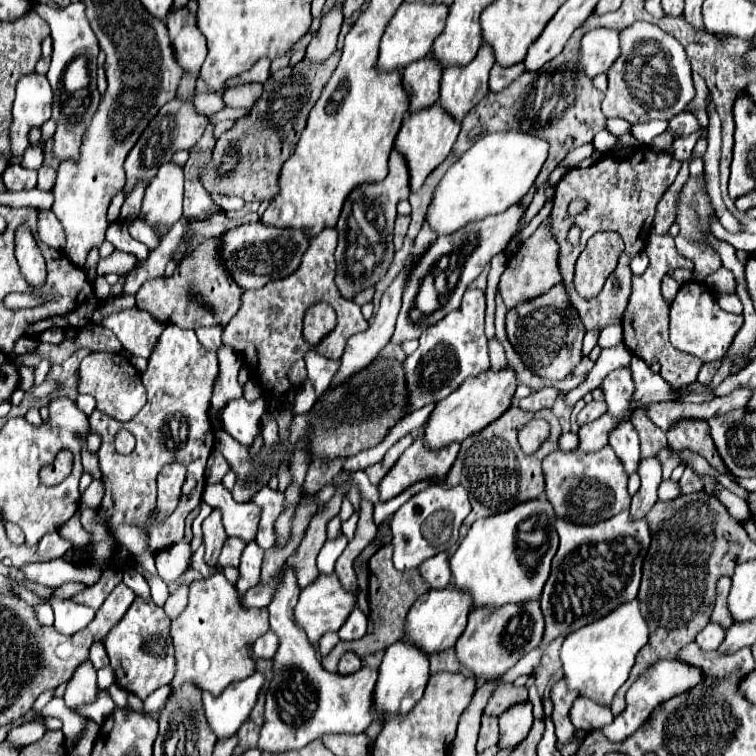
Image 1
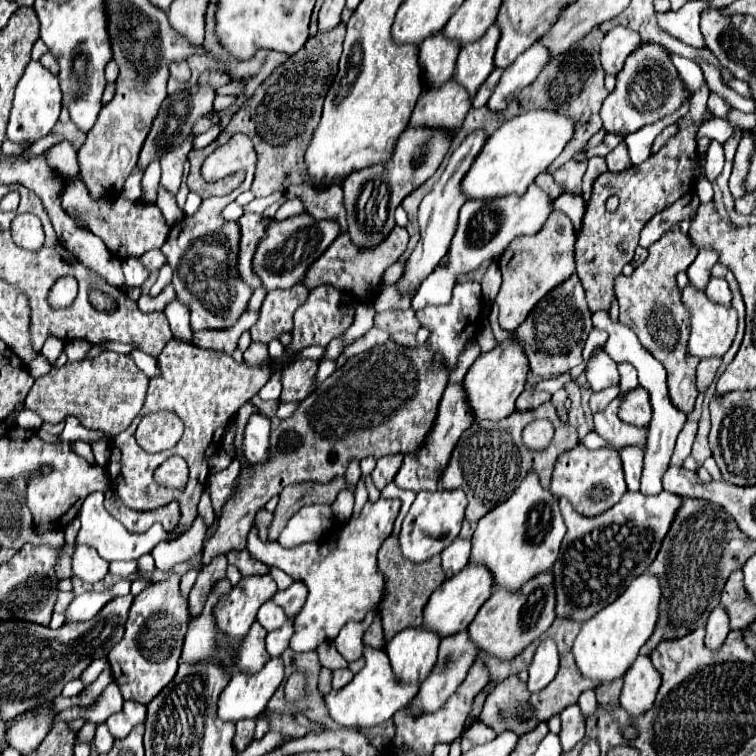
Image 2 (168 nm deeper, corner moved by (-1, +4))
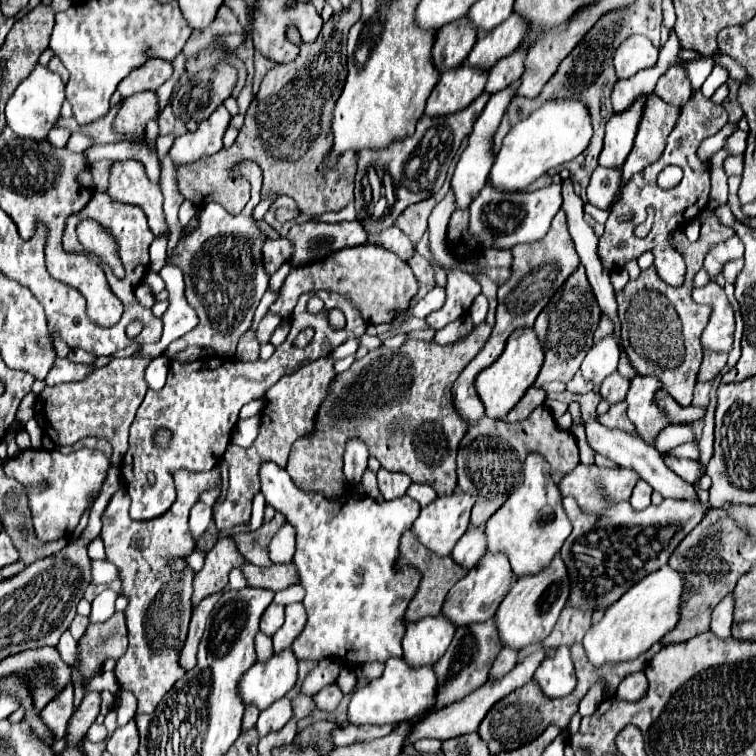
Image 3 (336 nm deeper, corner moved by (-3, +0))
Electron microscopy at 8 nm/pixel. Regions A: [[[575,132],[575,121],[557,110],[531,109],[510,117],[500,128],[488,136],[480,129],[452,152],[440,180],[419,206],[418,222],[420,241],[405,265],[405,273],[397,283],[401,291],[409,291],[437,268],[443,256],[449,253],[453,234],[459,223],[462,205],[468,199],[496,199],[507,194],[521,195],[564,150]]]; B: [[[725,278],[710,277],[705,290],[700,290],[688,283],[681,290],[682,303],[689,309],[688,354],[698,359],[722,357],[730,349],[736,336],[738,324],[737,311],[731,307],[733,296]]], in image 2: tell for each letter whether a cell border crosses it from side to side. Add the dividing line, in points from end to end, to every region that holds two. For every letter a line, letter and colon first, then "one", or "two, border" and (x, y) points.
A: two, border (489, 136), (460, 183), (460, 189), (469, 198)
B: two, border (705, 290), (705, 293), (712, 300), (730, 307)

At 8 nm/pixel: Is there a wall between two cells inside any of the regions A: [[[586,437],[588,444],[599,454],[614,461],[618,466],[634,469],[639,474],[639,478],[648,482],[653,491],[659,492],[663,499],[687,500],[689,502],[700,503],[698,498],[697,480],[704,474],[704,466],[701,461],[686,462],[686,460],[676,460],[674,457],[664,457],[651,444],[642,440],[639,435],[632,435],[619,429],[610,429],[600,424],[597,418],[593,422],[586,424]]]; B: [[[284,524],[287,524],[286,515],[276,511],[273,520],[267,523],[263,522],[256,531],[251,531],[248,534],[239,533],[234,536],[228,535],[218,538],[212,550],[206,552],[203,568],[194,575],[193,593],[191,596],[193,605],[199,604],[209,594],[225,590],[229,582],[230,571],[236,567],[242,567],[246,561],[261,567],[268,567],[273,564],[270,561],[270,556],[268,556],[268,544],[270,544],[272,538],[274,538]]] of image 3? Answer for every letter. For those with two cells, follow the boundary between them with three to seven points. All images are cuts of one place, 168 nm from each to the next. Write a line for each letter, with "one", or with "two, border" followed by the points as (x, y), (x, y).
A: two, border (664, 457), (662, 460), (671, 469), (690, 483), (695, 483)
B: two, border (233, 536), (232, 539), (235, 542), (235, 546), (246, 560)

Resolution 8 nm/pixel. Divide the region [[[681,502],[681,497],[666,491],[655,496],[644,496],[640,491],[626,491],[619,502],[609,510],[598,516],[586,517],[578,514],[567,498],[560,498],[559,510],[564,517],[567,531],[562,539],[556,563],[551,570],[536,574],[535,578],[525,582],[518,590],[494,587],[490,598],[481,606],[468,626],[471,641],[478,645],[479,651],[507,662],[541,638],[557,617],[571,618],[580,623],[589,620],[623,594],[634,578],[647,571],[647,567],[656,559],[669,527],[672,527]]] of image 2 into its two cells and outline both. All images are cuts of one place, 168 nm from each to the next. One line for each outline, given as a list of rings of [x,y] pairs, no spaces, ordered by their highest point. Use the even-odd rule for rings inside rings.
[[[626,491],[609,510],[598,516],[586,517],[578,514],[567,498],[560,498],[559,510],[567,531],[556,563],[551,568],[556,617],[584,623],[623,594],[634,578],[647,571],[647,567],[656,559],[681,502],[681,497],[666,491],[655,496]]]
[[[553,570],[536,574],[535,578],[531,578],[515,591],[494,587],[490,598],[468,626],[469,636],[478,645],[479,651],[500,658],[501,661],[511,661],[552,626],[557,618],[555,605]]]

